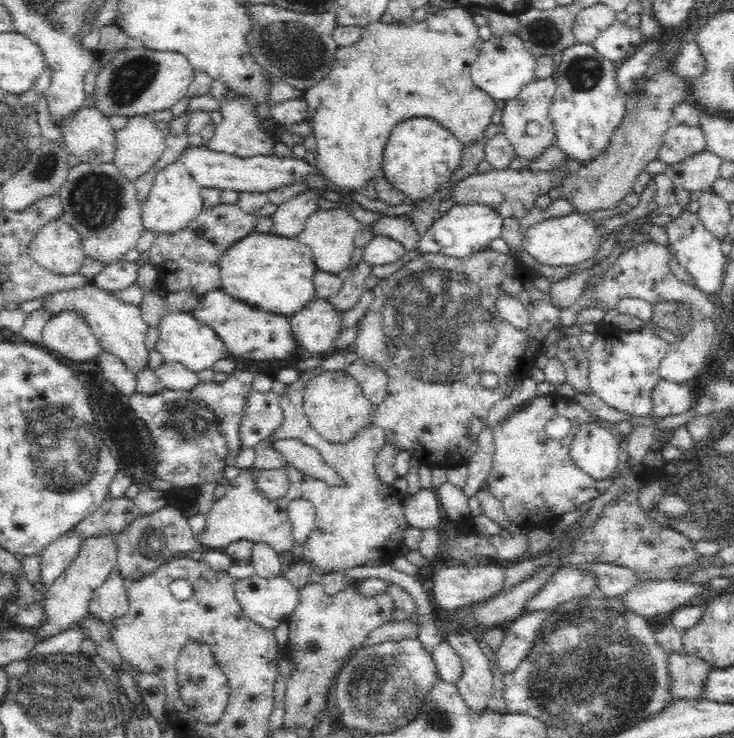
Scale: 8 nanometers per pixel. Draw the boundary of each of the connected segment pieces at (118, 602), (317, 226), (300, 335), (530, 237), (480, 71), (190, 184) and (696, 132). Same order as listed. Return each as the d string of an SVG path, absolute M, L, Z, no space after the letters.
M116 569L108 576L106 582L93 593L89 602L89 616L109 623L126 614L127 610L127 588Z
M320 207L305 221L305 227L294 238L311 248L317 270L330 274L344 275L347 271L354 252L354 237L363 228L363 225L350 215L346 209L326 209Z
M327 299L312 301L304 310L289 317L290 331L296 348L305 356L325 355L330 352L340 330L342 316Z
M574 212L568 216L548 218L548 220L530 224L522 235L523 250L536 262L548 266L571 266L589 260L597 254L602 227L598 227L585 214Z
M515 34L497 38L492 36L488 42L483 42L478 57L470 66L471 79L486 95L494 101L508 101L516 98L522 87L535 81L536 58L526 49L522 40Z
M176 161L166 166L156 174L154 185L151 187L149 195L146 197L145 202L141 203L143 228L156 234L160 232L174 234L174 232L182 230L205 208L200 196L202 189L203 187L194 181L194 177L190 175L190 171L186 169L184 163Z
M675 124L666 131L659 148L658 159L667 166L683 162L705 149L704 131L700 127Z

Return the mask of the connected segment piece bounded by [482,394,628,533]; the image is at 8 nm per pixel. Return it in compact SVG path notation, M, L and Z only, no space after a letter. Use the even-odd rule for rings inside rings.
M554 394L536 395L528 402L525 409L509 415L498 428L493 430L495 444L492 456L492 468L482 483L483 490L491 492L500 502L504 514L512 525L530 530L549 530L557 519L568 512L578 510L587 500L596 499L610 488L614 478L626 468L626 437L618 434L616 423L600 420L586 413L576 401L568 401L564 396ZM554 416L564 416L571 424L569 433L562 439L553 439L546 434L545 424ZM584 422L604 424L619 441L619 456L614 472L604 480L594 480L575 465L569 455L574 436Z

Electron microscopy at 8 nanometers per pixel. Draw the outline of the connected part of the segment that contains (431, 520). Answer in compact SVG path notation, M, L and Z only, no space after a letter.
M421 488L404 504L411 526L428 529L440 525L440 503L434 489Z

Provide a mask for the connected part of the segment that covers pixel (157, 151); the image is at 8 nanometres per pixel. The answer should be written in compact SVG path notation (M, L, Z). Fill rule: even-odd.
M145 116L128 118L124 128L116 131L113 166L127 180L136 182L159 162L166 148L164 133L153 119Z

